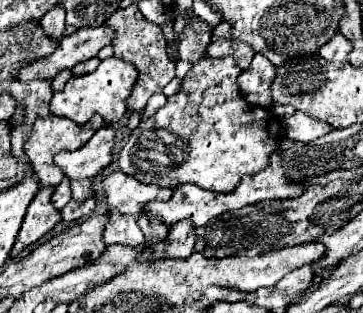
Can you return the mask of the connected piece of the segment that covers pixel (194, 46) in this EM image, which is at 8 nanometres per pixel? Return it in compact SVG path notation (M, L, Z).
M205 21L197 25L187 25L181 33L181 45L179 45L179 59L195 63L205 55L205 47L209 43L209 31L213 27L207 25Z

